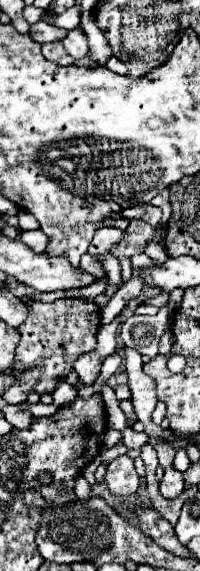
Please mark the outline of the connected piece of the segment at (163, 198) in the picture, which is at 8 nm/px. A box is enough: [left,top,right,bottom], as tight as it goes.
[151,190,171,224]

